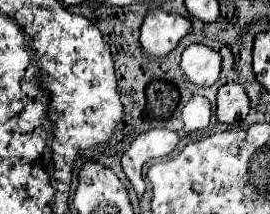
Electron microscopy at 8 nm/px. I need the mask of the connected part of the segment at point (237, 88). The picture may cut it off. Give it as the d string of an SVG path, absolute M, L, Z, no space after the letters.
M239 82L223 84L217 92L217 120L235 124L249 112L249 98Z

